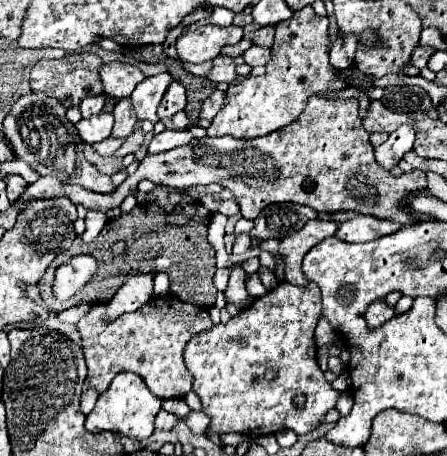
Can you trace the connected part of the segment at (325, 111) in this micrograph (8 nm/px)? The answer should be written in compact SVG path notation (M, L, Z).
M311 97L295 123L281 127L263 139L243 141L231 137L201 137L187 147L175 147L159 155L149 155L139 163L137 171L117 187L113 195L93 193L79 185L65 185L57 177L41 177L27 187L19 201L67 197L75 205L85 205L85 209L107 211L111 207L119 207L129 191L137 189L141 179L171 187L219 183L235 195L245 219L255 219L263 207L283 201L307 205L325 213L359 211L379 219L399 221L401 225L431 219L403 211L403 199L425 189L425 173L409 171L401 177L395 177L391 171L381 167L373 157L369 133L361 125L359 101L331 101L323 97Z

